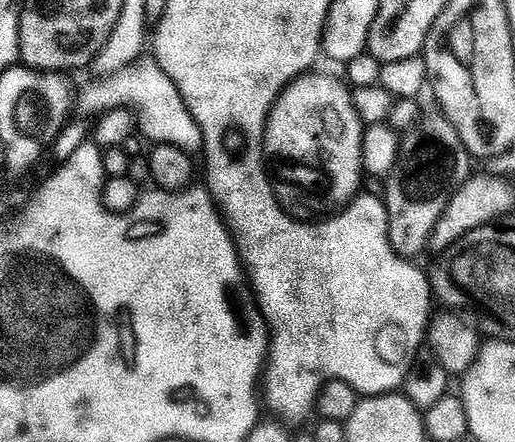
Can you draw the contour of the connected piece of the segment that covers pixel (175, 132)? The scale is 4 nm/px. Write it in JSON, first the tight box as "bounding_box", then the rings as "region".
{"bounding_box":[112,55,204,154],"region":[[[142,55],[129,65],[114,69],[112,75],[115,80],[121,80],[123,88],[119,92],[119,103],[116,107],[133,112],[140,135],[142,132],[153,144],[173,145],[190,154],[198,153],[204,147],[202,131],[191,113],[186,110],[178,88],[154,57]]]}

